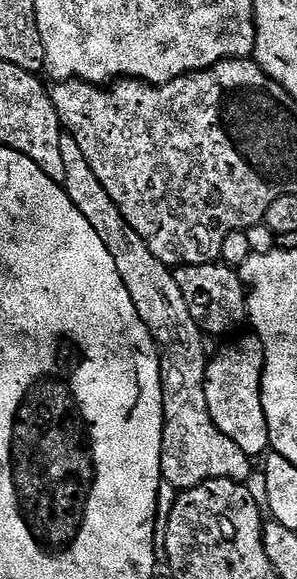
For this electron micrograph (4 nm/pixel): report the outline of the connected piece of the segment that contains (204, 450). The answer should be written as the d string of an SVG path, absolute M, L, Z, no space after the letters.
M62 136L62 160L66 166L66 179L62 182L65 191L74 207L86 215L90 227L98 231L98 239L106 243L106 251L114 255L114 267L118 267L118 275L122 275L122 283L126 283L126 291L130 291L130 299L134 299L134 307L160 351L164 370L161 478L177 491L193 489L214 479L244 483L254 470L254 461L244 454L238 443L226 439L226 435L218 431L214 419L210 419L204 390L210 353L204 350L205 334L191 318L173 270L154 259L154 251L146 247L142 235L126 223L118 203L106 195L106 187L98 183L98 175L94 175L90 163L86 163L86 155L82 155L82 147L78 147L73 137Z

